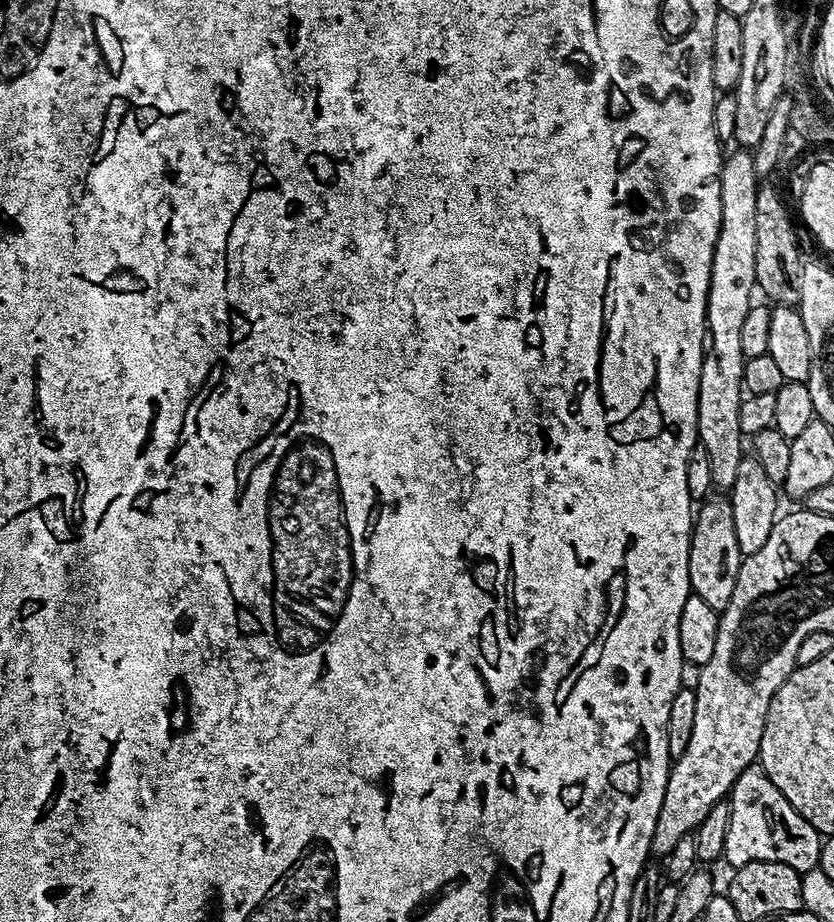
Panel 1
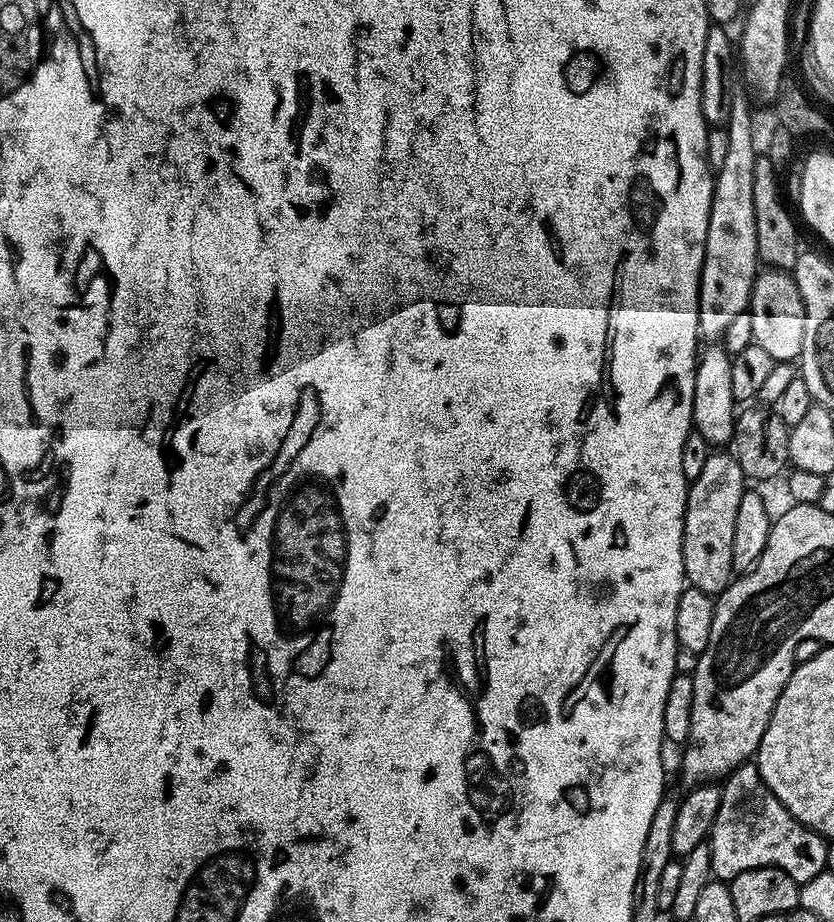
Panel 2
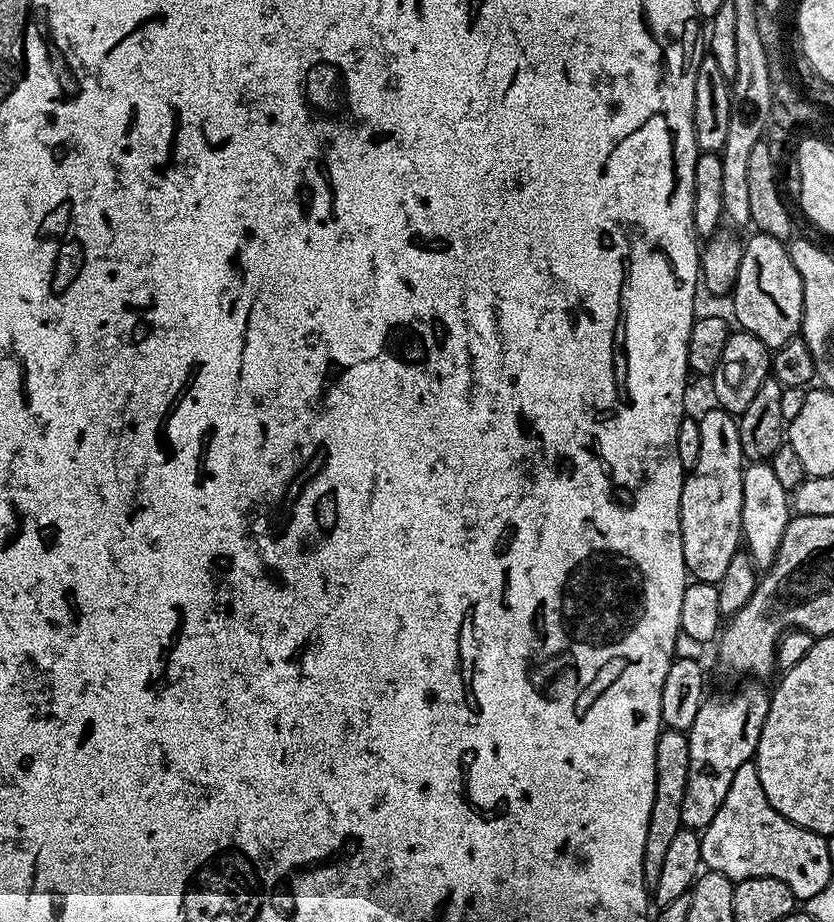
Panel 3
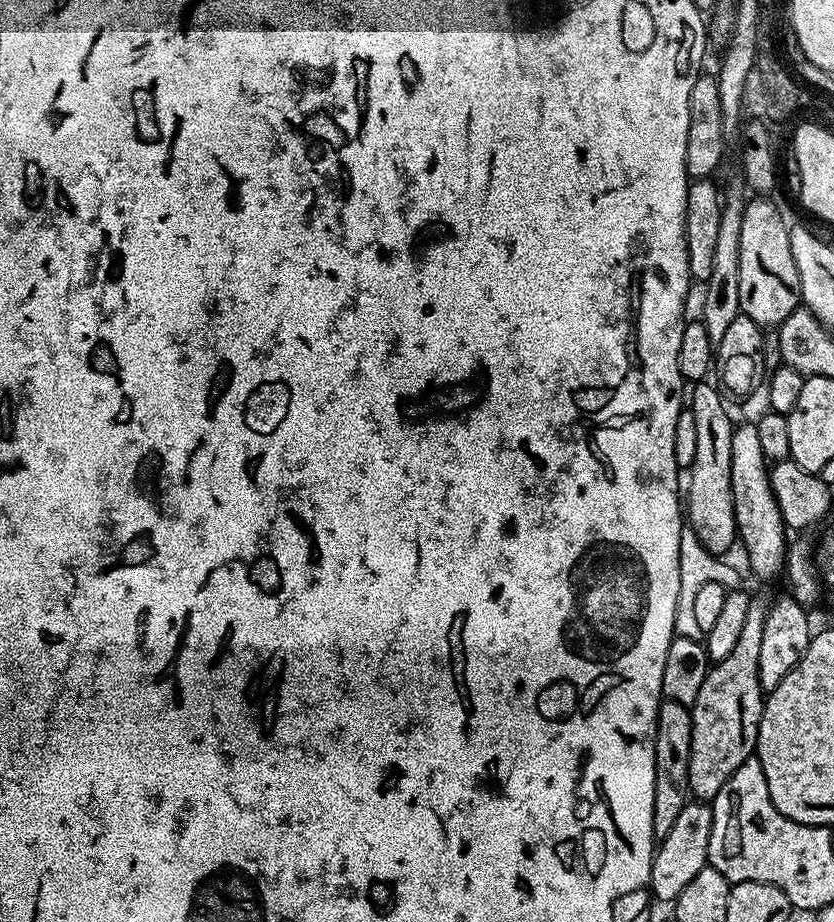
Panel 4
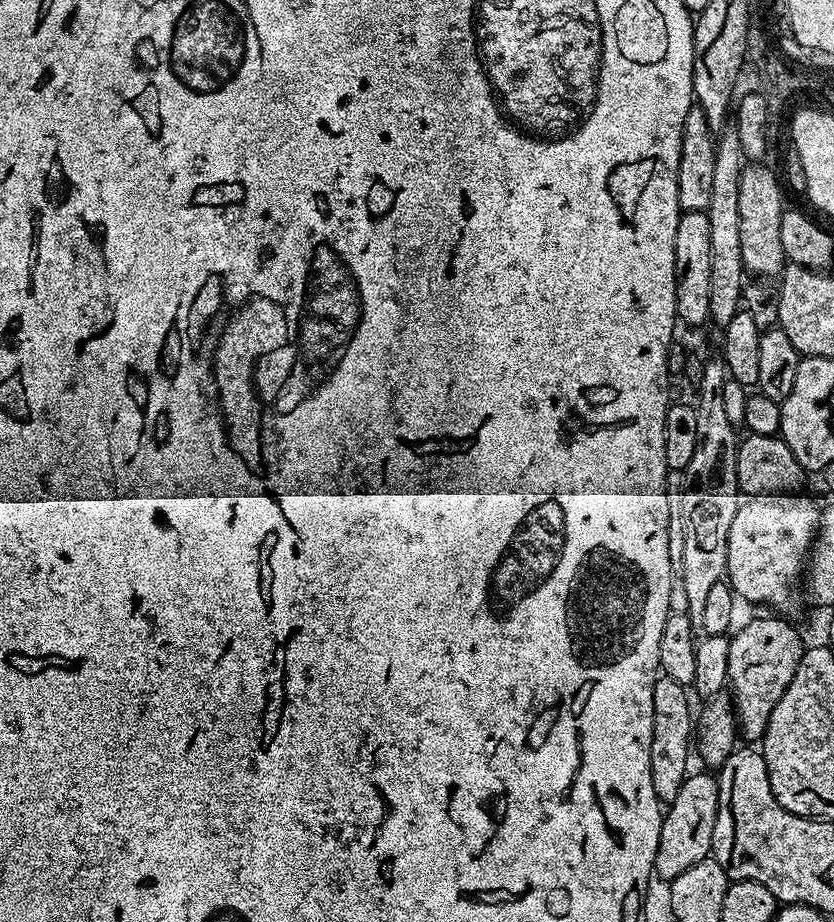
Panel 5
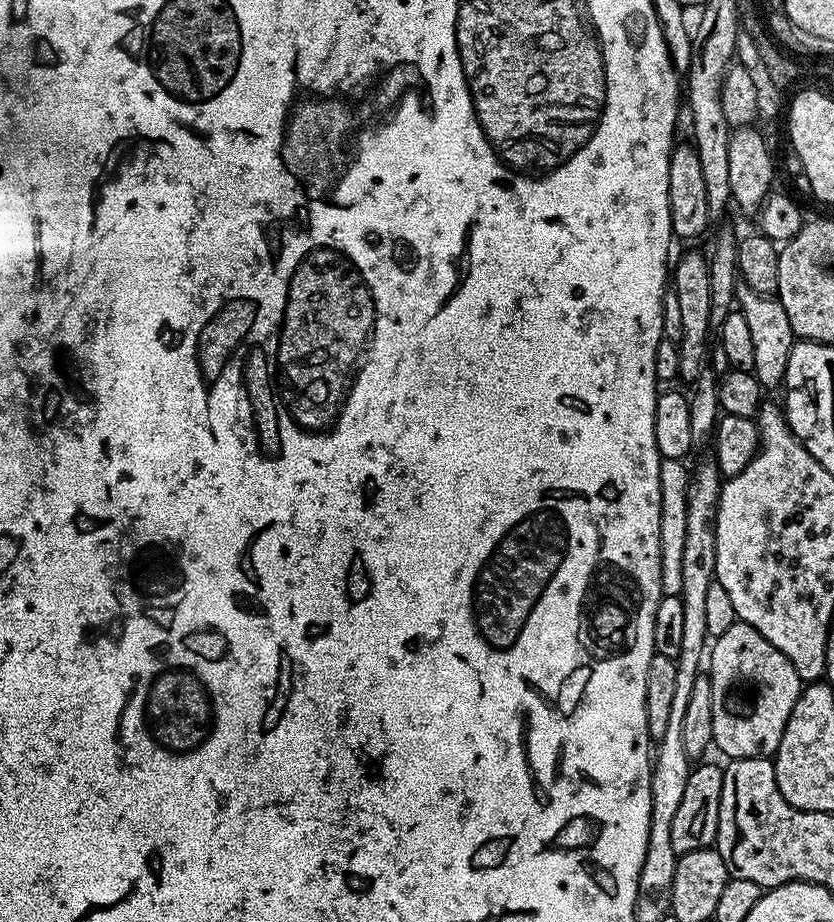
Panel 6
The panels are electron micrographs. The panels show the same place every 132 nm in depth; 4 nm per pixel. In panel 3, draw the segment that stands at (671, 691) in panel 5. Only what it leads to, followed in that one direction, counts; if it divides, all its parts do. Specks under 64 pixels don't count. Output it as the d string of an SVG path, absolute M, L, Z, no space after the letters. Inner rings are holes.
M664 728L661 731L654 754L654 770L654 806L650 806L650 822L646 826L646 846L642 854L644 882L649 886L658 882L658 873L662 871L662 862L672 839L682 827L682 801L686 799L686 778L690 778L690 746L685 733L673 728Z

